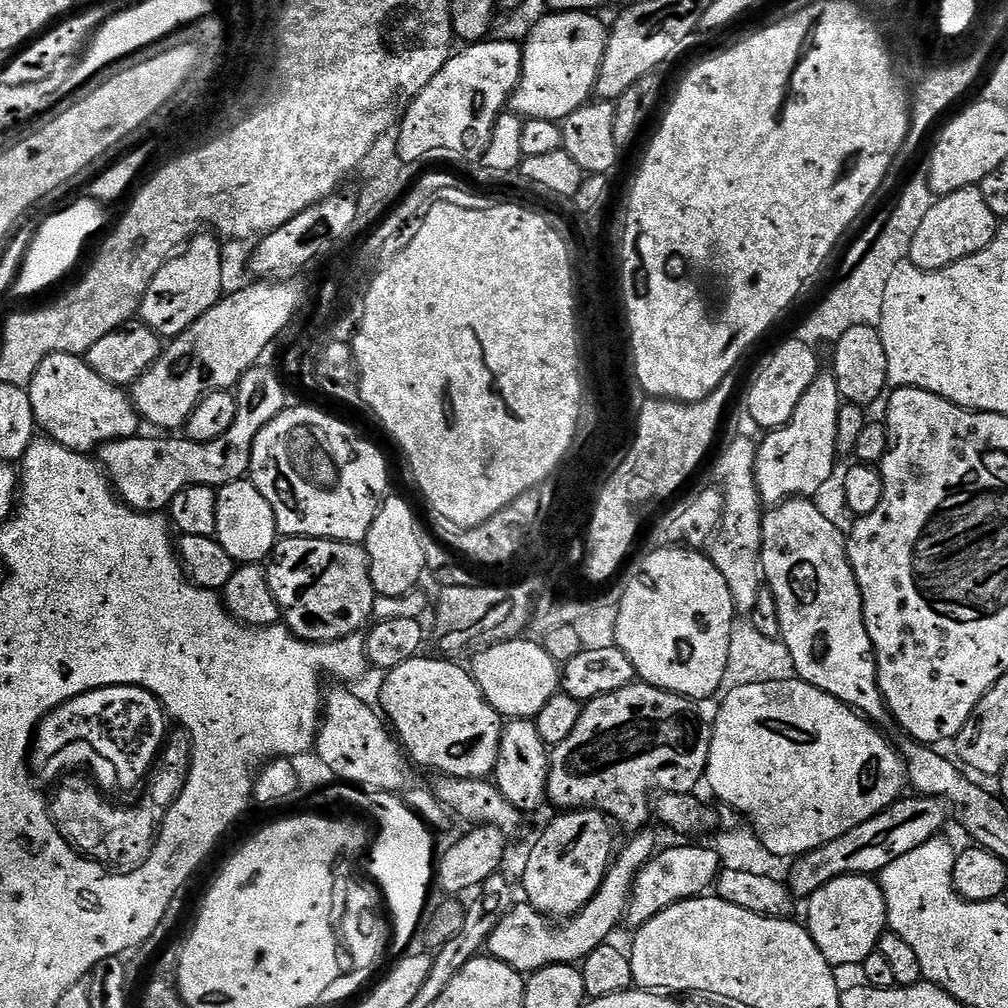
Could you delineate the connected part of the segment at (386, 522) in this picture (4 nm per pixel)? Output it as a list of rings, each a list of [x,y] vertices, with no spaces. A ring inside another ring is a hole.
[[[389,495],[380,506],[380,512],[370,526],[366,541],[370,578],[374,582],[377,596],[401,596],[413,591],[424,576],[424,563],[428,556],[424,553],[424,540],[416,525],[412,508],[400,496]]]

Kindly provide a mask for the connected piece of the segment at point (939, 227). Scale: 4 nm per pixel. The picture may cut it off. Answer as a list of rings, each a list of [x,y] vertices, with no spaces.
[[[979,187],[963,188],[949,196],[939,197],[937,204],[924,208],[922,222],[914,234],[914,242],[908,251],[908,260],[927,272],[942,270],[967,256],[978,254],[996,237],[998,218],[986,206]]]

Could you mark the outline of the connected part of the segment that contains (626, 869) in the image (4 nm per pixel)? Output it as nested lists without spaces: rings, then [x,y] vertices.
[[[632,840],[621,852],[619,849],[594,898],[590,898],[590,902],[586,902],[584,909],[575,916],[567,917],[561,923],[564,924],[561,928],[556,925],[559,923],[550,923],[549,917],[542,915],[531,904],[517,903],[510,914],[506,914],[506,918],[494,926],[494,934],[490,934],[486,945],[487,955],[493,956],[498,962],[506,962],[506,966],[521,974],[531,974],[551,964],[579,965],[611,937],[608,935],[619,924],[625,923],[628,903],[632,897],[632,881],[657,852],[658,847],[652,840]]]

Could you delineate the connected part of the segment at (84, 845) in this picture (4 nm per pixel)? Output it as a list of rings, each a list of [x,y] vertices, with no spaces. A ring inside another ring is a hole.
[[[161,755],[154,765],[154,775],[151,777],[152,800],[142,801],[137,808],[115,804],[112,801],[115,799],[109,798],[91,779],[83,775],[69,775],[69,780],[57,790],[56,797],[51,797],[50,800],[54,826],[62,834],[64,841],[81,854],[87,854],[100,862],[107,861],[107,856],[113,856],[116,859],[115,867],[120,870],[139,868],[152,853],[152,845],[160,831],[162,813],[172,805],[172,776],[179,772],[181,775],[185,768],[185,761],[180,761],[178,757]]]

